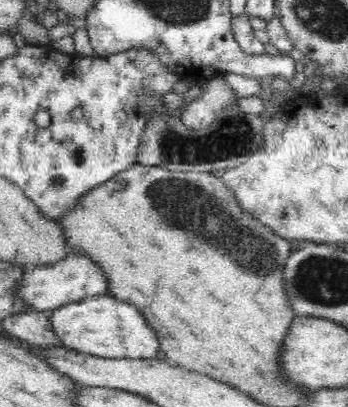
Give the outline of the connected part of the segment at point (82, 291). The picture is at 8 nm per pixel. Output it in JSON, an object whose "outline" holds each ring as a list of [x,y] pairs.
{"outline":[[[70,250],[62,259],[31,267],[25,272],[21,284],[17,286],[18,296],[22,296],[28,304],[34,306],[33,310],[55,310],[57,308],[80,302],[88,297],[108,295],[109,277],[103,272],[103,268],[87,254],[81,254],[81,251]]]}

